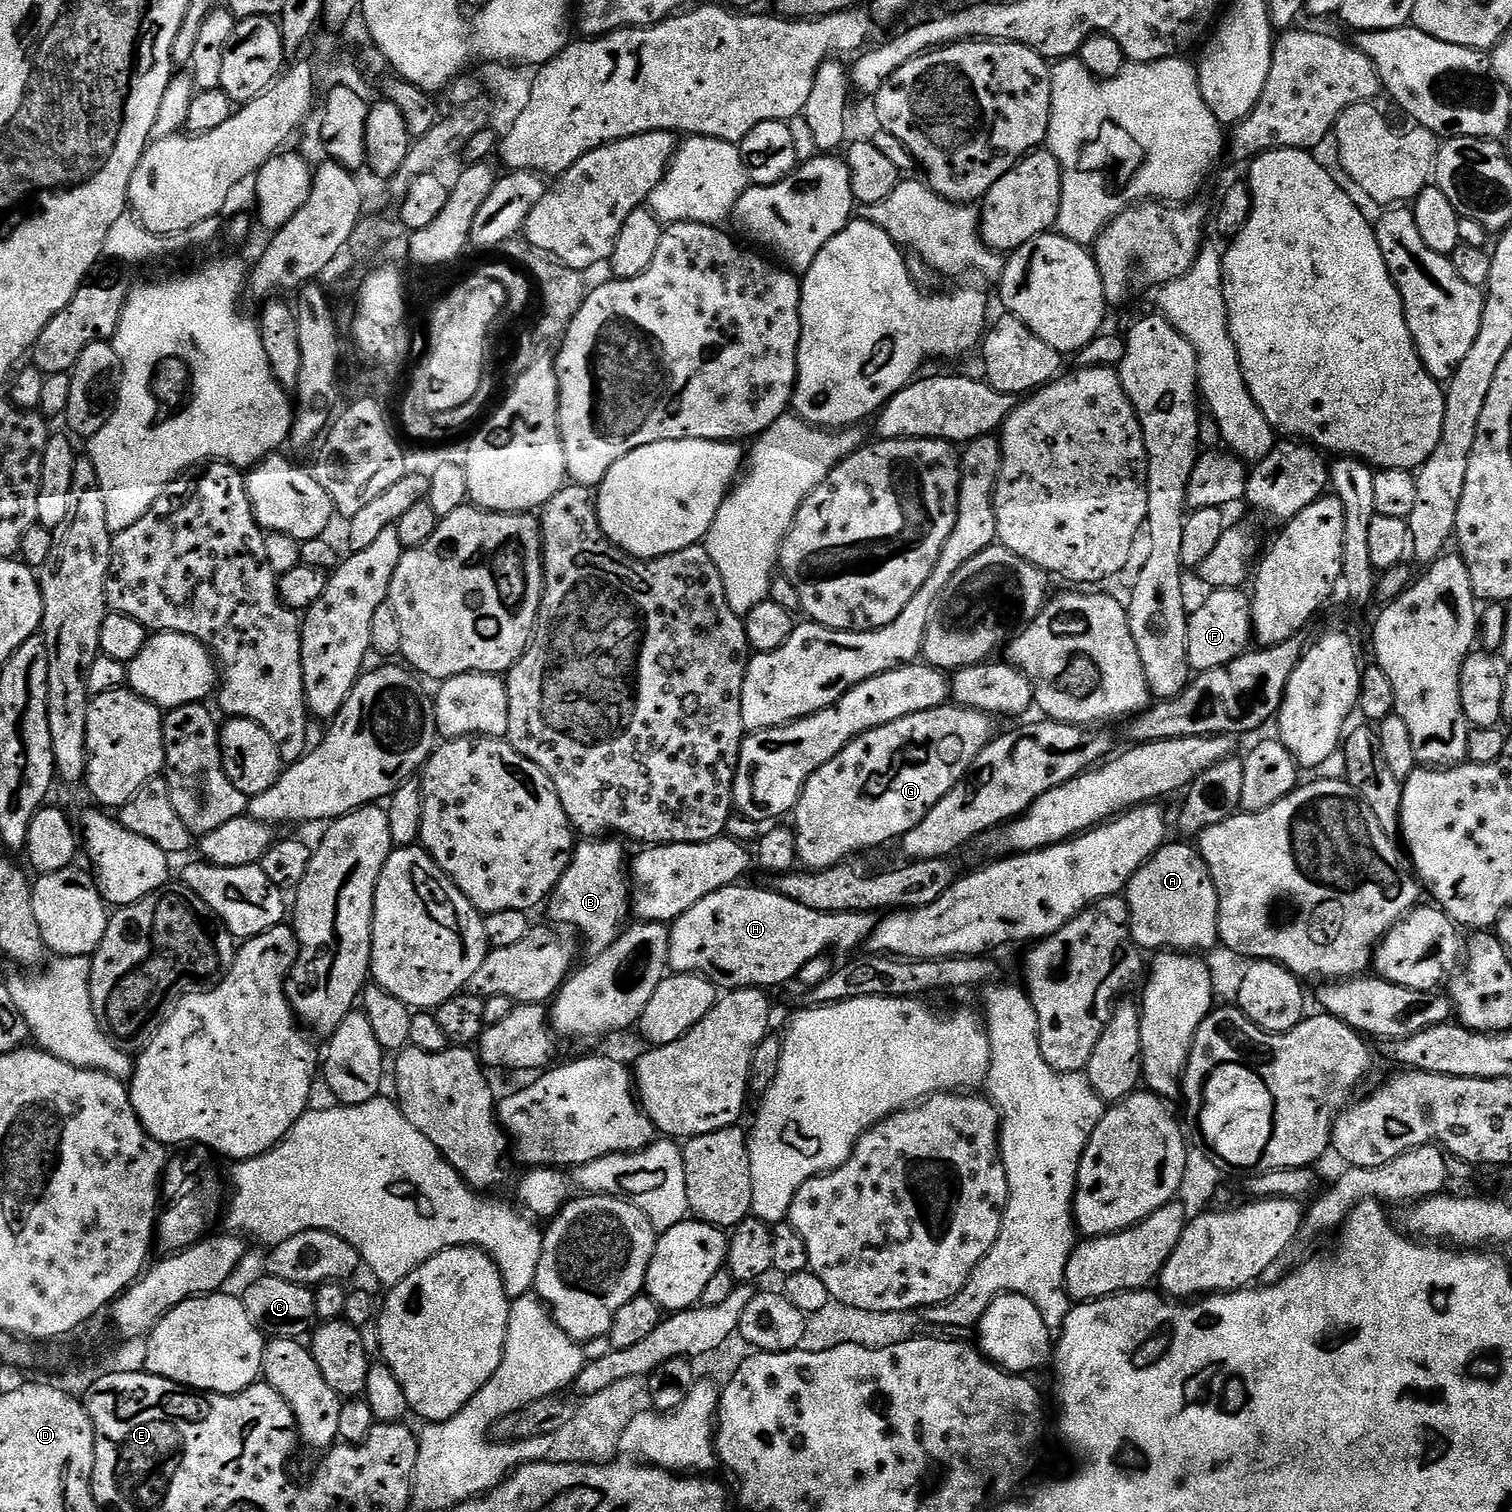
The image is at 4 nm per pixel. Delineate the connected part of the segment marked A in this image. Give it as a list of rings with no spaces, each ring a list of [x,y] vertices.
[[[1166,842],[1128,882],[1128,931],[1137,949],[1195,953],[1196,948],[1217,947],[1220,939],[1220,907],[1210,870],[1191,843]]]

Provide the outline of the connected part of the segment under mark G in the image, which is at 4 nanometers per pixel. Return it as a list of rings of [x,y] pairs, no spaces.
[[[949,702],[934,710],[922,710],[922,714],[910,714],[906,718],[898,718],[898,722],[878,726],[874,730],[862,734],[856,740],[852,740],[837,756],[830,758],[830,762],[826,762],[818,770],[814,770],[814,774],[810,774],[810,778],[804,784],[804,789],[800,791],[800,797],[794,809],[797,861],[808,870],[833,868],[835,864],[845,863],[849,859],[847,856],[852,856],[855,852],[862,851],[863,848],[876,848],[879,844],[890,843],[891,840],[899,841],[910,830],[914,830],[914,826],[918,826],[918,822],[922,822],[922,818],[926,818],[926,814],[930,814],[930,810],[934,806],[938,806],[938,802],[942,798],[946,798],[946,794],[950,794],[954,785],[966,775],[968,767],[974,762],[976,755],[997,735],[998,727],[996,728],[995,723],[997,724],[997,721],[987,712],[979,712],[973,708],[961,708],[955,703]]]

